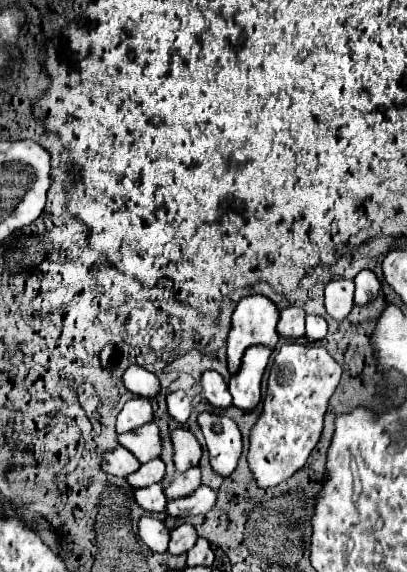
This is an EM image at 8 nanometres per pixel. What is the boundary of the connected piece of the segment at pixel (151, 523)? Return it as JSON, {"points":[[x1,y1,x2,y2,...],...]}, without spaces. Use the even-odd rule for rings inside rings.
{"points":[[141,517,139,525,139,539,155,553,163,553,167,549,167,541,169,541,169,529,163,525,163,521,155,519,155,517]]}

